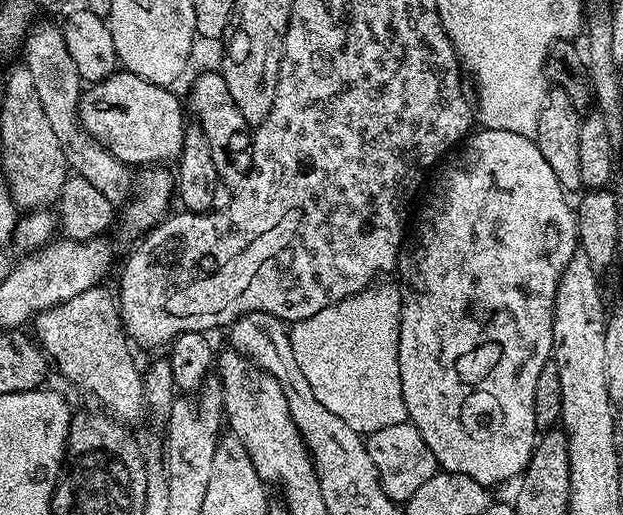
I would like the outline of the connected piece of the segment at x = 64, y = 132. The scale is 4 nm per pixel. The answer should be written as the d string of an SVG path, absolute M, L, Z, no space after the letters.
M36 20L22 44L22 55L22 64L33 75L41 107L45 107L45 119L49 119L49 127L53 127L53 135L57 135L57 143L61 143L61 151L65 151L68 166L78 176L89 179L89 183L93 183L93 187L97 187L105 199L112 203L126 202L133 189L132 170L101 143L93 141L79 122L81 78L77 63L73 63L73 55L69 55L69 49L65 47L62 28L51 21Z

